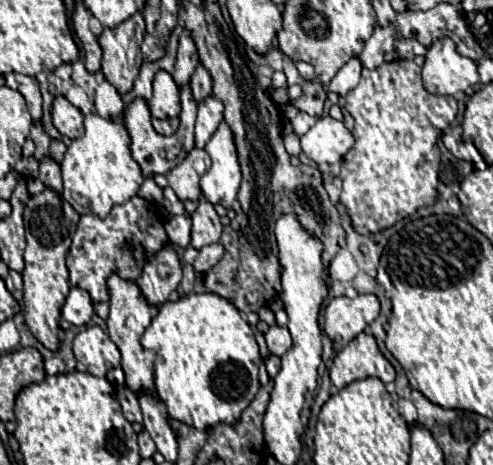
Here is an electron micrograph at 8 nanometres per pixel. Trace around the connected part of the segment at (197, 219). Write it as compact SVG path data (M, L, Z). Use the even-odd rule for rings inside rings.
M202 194L198 198L198 208L192 214L192 222L194 222L192 224L192 246L196 250L220 240L220 234L222 234L220 216L216 214L214 206Z

